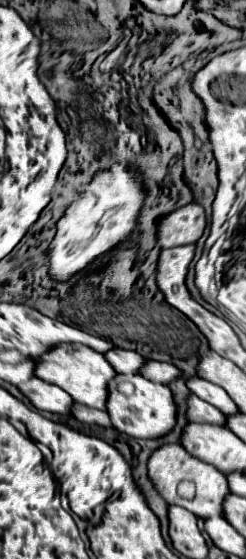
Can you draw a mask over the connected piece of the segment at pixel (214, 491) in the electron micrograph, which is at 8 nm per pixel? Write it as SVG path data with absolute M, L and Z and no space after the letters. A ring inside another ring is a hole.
M164 444L160 448L156 448L148 462L146 462L146 474L150 478L150 482L156 486L158 496L166 502L166 504L176 504L186 508L188 512L196 514L198 518L208 518L208 516L220 516L220 498L224 498L224 494L228 494L228 484L224 482L224 474L220 470L216 470L214 466L208 466L206 462L200 462L198 458L190 456L180 444ZM186 480L194 484L194 496L192 498L184 498L178 494L176 486Z

